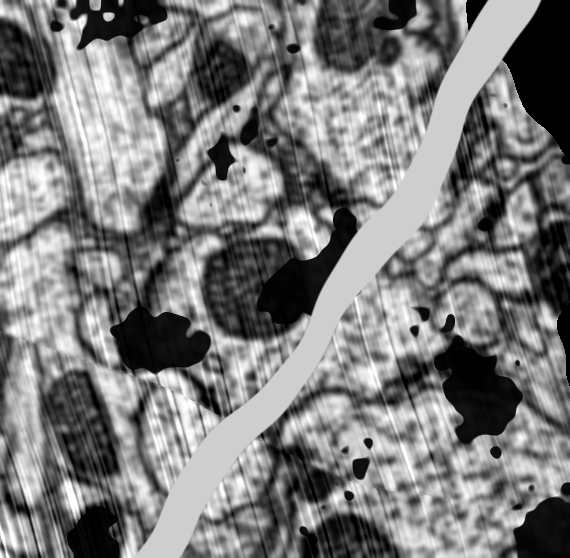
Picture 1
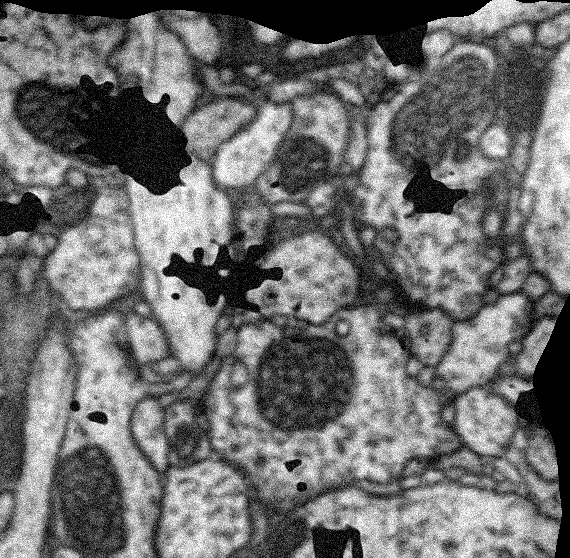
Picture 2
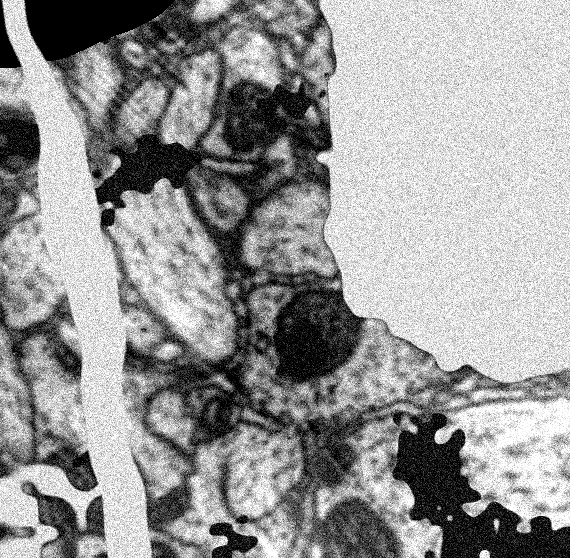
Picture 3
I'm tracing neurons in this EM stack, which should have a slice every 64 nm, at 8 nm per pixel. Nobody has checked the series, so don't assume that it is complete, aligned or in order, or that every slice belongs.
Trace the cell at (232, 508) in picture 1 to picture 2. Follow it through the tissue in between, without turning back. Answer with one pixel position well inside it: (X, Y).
(206, 519)

